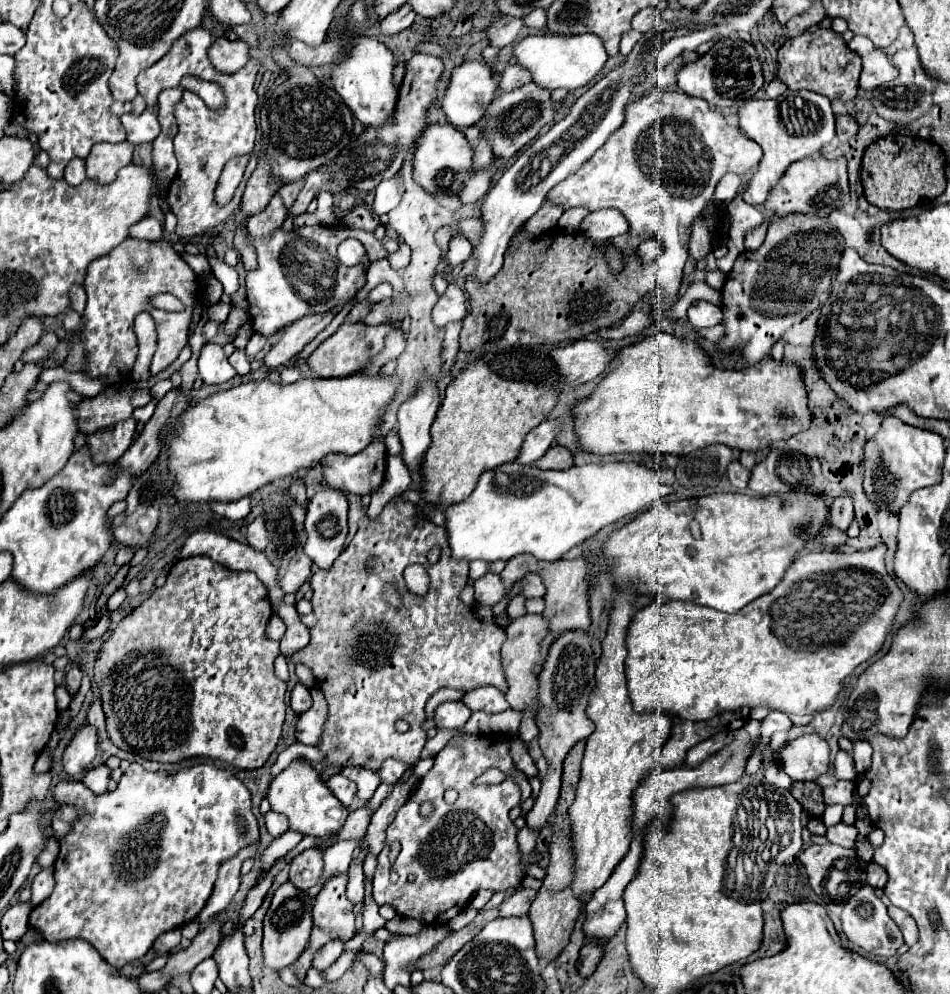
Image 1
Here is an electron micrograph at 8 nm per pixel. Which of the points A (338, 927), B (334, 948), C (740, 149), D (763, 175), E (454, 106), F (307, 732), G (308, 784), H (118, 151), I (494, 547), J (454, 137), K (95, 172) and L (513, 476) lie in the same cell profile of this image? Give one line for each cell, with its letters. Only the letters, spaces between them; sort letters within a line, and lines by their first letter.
A
B
C
D
E
F
G
H K
I L
J

